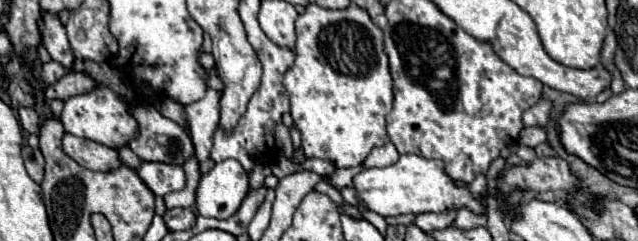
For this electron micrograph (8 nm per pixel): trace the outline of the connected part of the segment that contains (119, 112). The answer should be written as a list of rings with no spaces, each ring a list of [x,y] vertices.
[[[99,86],[93,92],[65,100],[61,122],[65,126],[65,132],[87,138],[87,140],[95,140],[109,148],[127,146],[127,142],[137,134],[137,122],[127,112],[127,104],[117,94],[113,94],[107,86]]]

